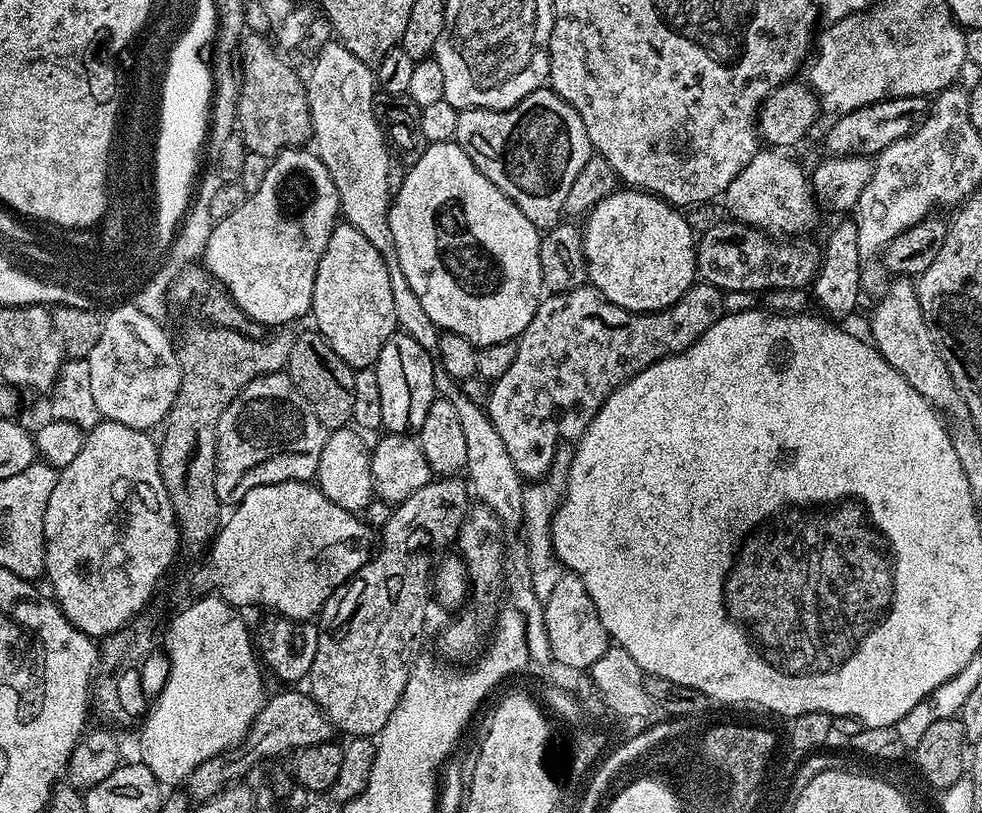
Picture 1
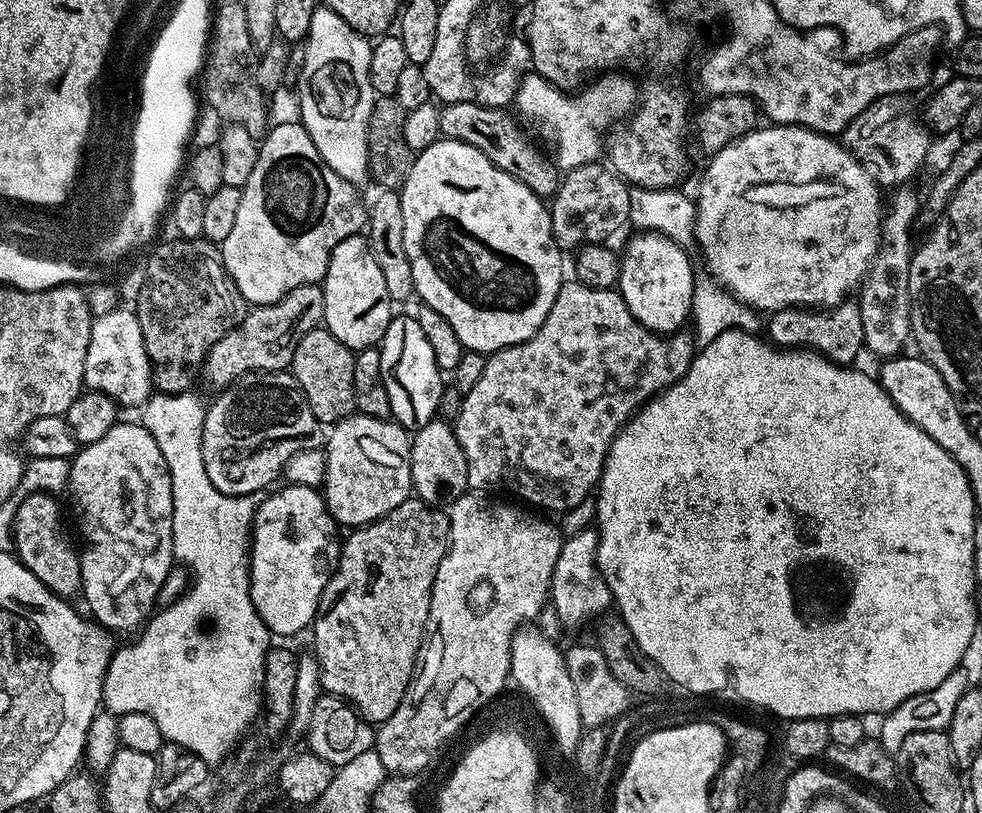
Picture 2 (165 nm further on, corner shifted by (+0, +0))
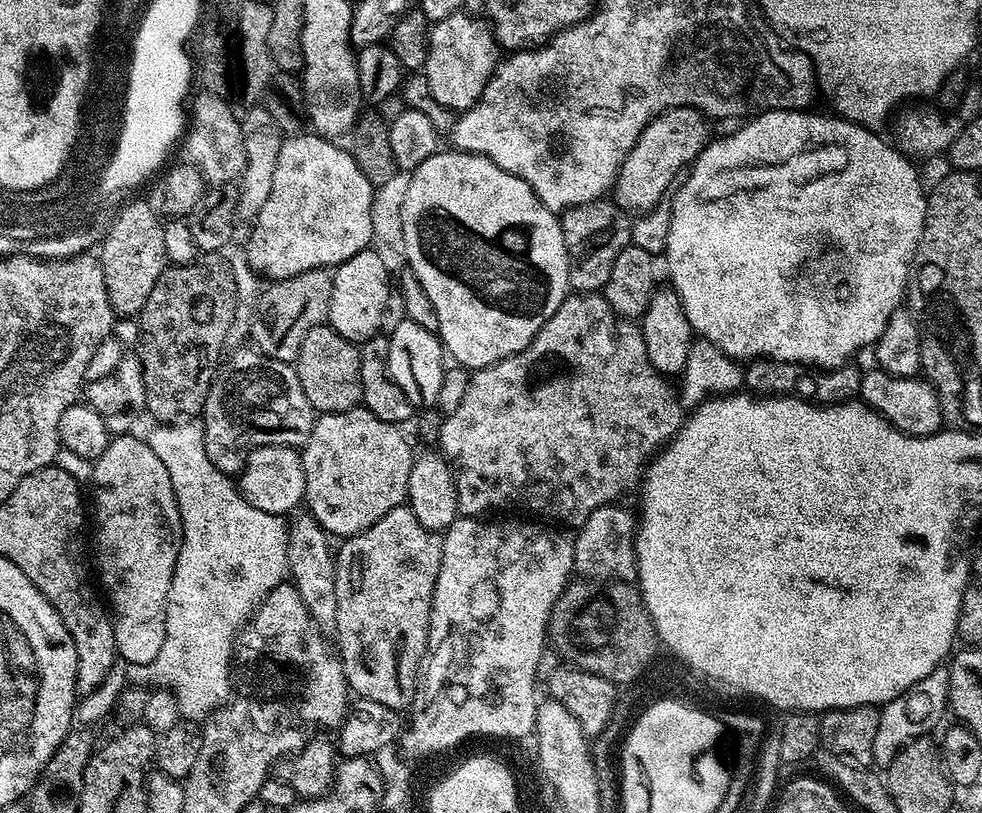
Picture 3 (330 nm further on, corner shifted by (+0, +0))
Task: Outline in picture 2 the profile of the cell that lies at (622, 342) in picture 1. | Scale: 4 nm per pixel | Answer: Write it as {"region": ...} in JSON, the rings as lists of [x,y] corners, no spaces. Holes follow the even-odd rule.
{"region":[[[579,282],[561,284],[558,298],[554,298],[554,306],[550,306],[550,314],[546,314],[546,322],[542,322],[539,330],[526,342],[504,348],[501,352],[491,353],[486,359],[486,370],[482,370],[482,378],[478,378],[474,390],[464,393],[462,410],[454,422],[454,427],[458,442],[462,446],[462,454],[466,454],[469,489],[477,494],[509,492],[510,495],[517,496],[512,498],[517,501],[525,500],[520,502],[533,509],[549,508],[550,511],[558,514],[568,513],[597,491],[600,475],[604,469],[604,459],[608,457],[610,446],[621,428],[631,420],[633,414],[640,411],[643,404],[648,403],[653,396],[663,392],[674,382],[678,382],[678,378],[682,378],[682,374],[690,370],[692,359],[695,358],[697,351],[698,345],[691,331],[681,330],[671,334],[661,334],[651,332],[646,326],[638,323],[634,314],[630,314],[619,291],[610,288],[591,288]]]}

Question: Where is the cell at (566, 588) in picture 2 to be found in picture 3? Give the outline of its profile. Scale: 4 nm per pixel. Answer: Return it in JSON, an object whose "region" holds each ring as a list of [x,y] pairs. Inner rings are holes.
{"region":[[[613,502],[604,504],[598,510],[594,510],[590,514],[590,518],[586,518],[584,524],[579,525],[578,531],[575,533],[574,539],[574,562],[576,563],[575,571],[581,577],[590,580],[602,580],[605,582],[625,581],[632,582],[636,580],[636,525],[637,517],[632,516],[624,508],[619,508],[619,503]]]}

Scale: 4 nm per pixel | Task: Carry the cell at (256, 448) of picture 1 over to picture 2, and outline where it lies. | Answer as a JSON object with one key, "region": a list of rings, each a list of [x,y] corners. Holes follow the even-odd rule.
{"region":[[[291,371],[283,372],[262,372],[259,374],[249,374],[240,377],[239,380],[229,384],[227,388],[219,393],[220,396],[216,401],[207,405],[204,413],[204,429],[202,430],[202,462],[206,462],[206,474],[210,474],[210,482],[214,482],[214,486],[218,486],[218,490],[222,490],[222,494],[230,494],[231,496],[250,496],[260,494],[267,484],[272,484],[277,479],[281,479],[284,467],[290,462],[290,458],[294,454],[298,454],[307,448],[321,447],[322,441],[325,439],[325,429],[320,424],[318,418],[314,418],[314,413],[307,405],[307,400],[303,396],[303,390],[299,388],[298,382],[295,380]]]}

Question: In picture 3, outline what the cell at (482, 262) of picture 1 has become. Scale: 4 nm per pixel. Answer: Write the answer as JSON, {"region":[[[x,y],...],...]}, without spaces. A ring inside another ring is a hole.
{"region":[[[437,150],[432,156],[422,161],[411,171],[409,190],[406,191],[405,202],[402,204],[402,230],[405,234],[405,258],[407,267],[422,282],[422,290],[426,290],[430,302],[434,302],[434,310],[438,314],[438,339],[447,355],[452,356],[461,368],[475,370],[489,368],[507,356],[522,351],[538,334],[538,330],[558,310],[558,306],[569,295],[568,286],[568,251],[564,235],[560,229],[560,216],[548,209],[534,194],[534,190],[522,178],[502,170],[490,158],[477,156],[475,152]]]}

